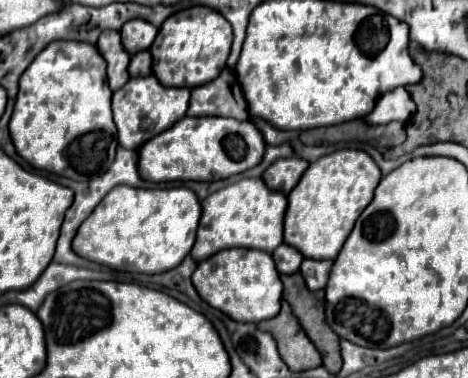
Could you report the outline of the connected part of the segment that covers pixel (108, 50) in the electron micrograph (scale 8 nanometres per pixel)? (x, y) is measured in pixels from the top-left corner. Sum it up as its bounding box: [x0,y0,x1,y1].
[97,29,131,91]

